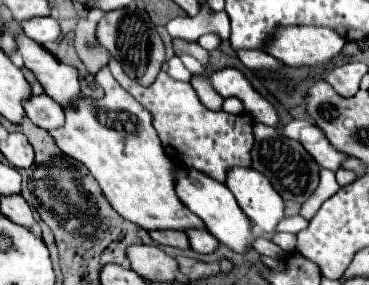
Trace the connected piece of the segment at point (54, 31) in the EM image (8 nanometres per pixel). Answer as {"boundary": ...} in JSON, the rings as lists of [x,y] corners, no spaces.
{"boundary":[[[32,17],[30,21],[22,21],[22,29],[30,39],[40,45],[56,41],[60,35],[60,25],[52,17]]]}

